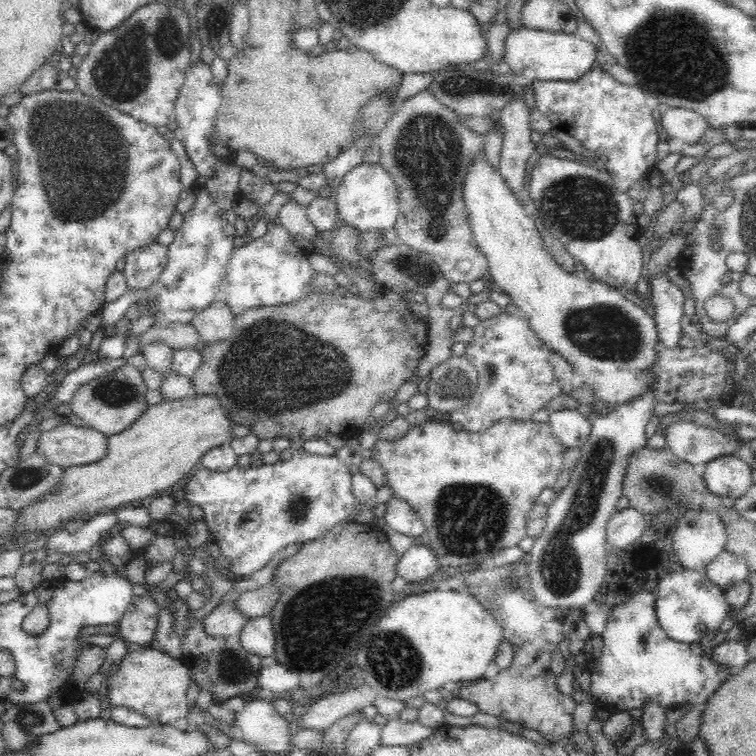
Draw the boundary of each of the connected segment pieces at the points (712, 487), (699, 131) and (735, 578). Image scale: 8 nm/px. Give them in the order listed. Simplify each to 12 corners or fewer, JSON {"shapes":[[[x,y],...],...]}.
{"shapes":[[[726,454],[706,464],[718,496],[740,498],[752,485],[748,463]],[[670,107],[660,112],[669,139],[696,145],[709,128],[694,110]],[[721,552],[706,576],[723,592],[749,581],[749,566],[733,552]]]}

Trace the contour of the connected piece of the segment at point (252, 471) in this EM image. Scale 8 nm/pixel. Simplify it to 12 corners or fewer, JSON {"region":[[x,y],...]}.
{"region":[[335,454],[201,467],[185,498],[247,577],[372,523]]}

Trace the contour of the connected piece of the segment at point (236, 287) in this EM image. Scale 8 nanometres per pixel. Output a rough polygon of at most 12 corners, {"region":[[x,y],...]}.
{"region":[[281,223],[235,248],[222,298],[236,314],[321,292]]}

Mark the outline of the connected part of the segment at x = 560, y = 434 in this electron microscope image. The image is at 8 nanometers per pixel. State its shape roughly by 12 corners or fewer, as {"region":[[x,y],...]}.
{"region":[[577,409],[549,412],[552,434],[570,448],[586,444],[591,424]]}

